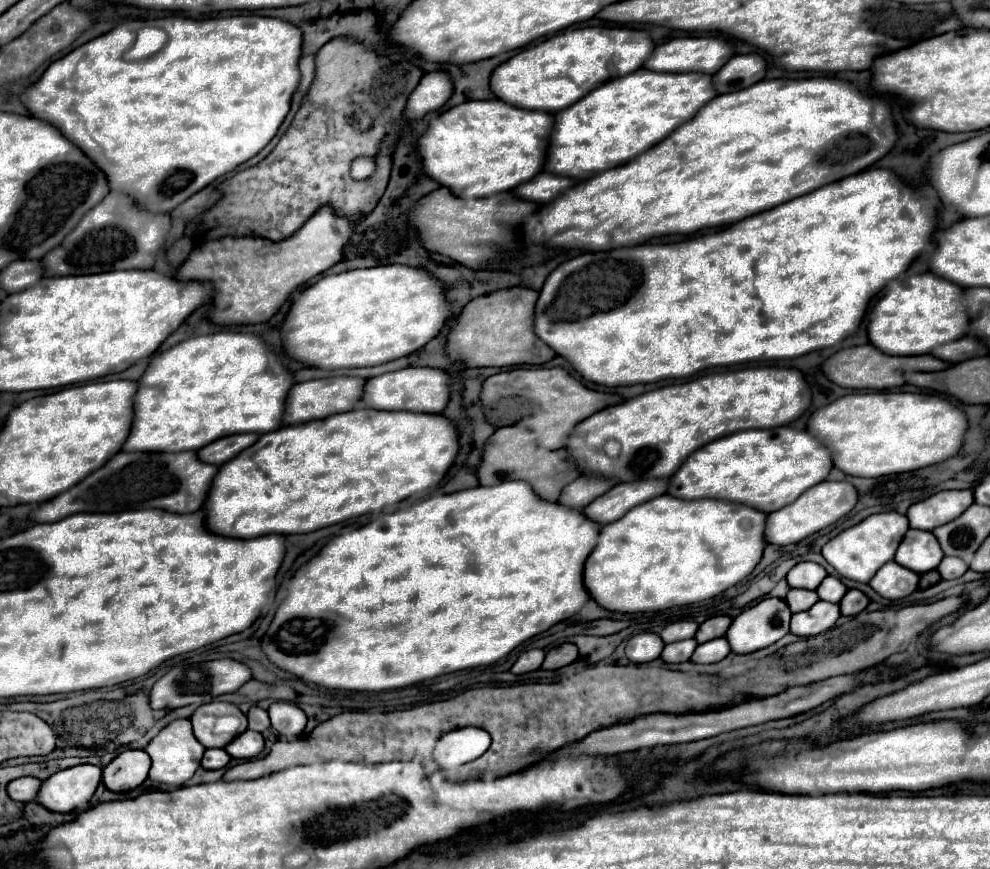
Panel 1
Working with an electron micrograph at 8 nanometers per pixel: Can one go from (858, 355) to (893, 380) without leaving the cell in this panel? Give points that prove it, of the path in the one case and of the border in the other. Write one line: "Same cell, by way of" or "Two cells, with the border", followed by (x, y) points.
Same cell, by way of (878, 359)

